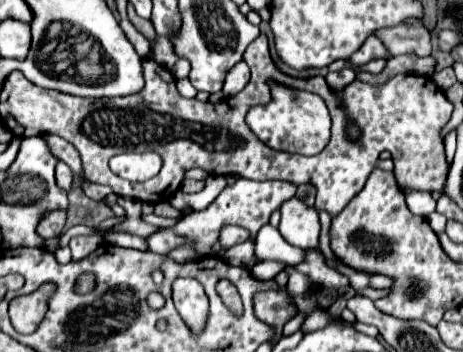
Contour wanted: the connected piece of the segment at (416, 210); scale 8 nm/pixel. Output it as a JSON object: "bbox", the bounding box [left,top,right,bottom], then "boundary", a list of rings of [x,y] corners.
{"bbox":[405,192,437,216],"boundary":[[[405,192],[405,200],[407,200],[407,206],[409,206],[409,210],[411,210],[413,214],[429,216],[431,212],[435,212],[437,200],[435,200],[431,194],[417,196],[417,192]]]}

